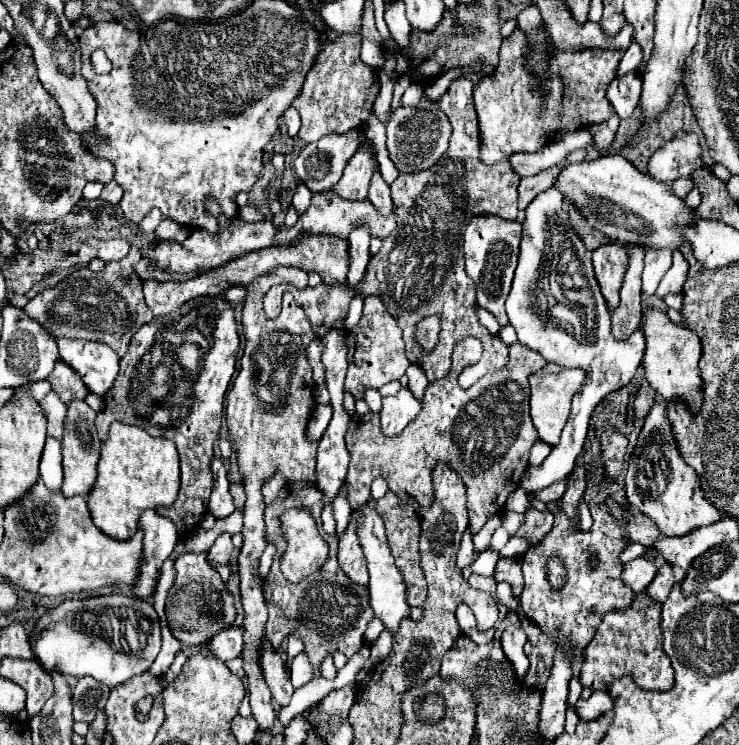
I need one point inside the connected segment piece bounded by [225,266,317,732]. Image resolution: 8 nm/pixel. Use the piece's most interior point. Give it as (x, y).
(268, 409)

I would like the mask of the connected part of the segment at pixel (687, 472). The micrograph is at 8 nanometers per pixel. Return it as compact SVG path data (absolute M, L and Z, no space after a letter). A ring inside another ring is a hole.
M655 400L645 424L639 432L635 452L631 454L625 474L625 492L631 506L637 506L645 516L655 520L665 536L683 536L697 526L713 524L721 520L719 510L705 498L697 472L685 464L677 450L677 440L665 418L665 402Z

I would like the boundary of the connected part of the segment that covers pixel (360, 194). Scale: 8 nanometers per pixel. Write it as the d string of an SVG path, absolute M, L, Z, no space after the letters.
M359 148L359 152L349 160L343 178L333 188L333 192L345 200L365 200L369 192L369 178L373 178L373 170L377 170L375 152L365 154L365 150Z

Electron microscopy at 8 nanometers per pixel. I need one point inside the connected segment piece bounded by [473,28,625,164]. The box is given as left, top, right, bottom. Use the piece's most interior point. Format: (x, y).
(515, 115)

